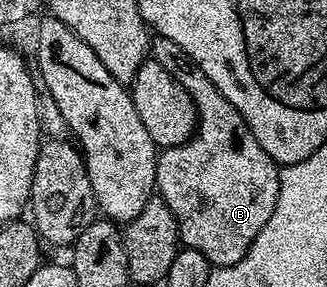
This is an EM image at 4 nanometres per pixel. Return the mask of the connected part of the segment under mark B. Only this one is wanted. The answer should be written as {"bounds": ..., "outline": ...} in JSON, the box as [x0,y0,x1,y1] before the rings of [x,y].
{"bounds":[150,35,280,267],"outline":[[[160,35],[151,42],[150,55],[169,75],[176,77],[180,85],[184,85],[188,97],[192,97],[198,110],[198,126],[192,138],[175,147],[159,150],[154,178],[157,198],[163,199],[168,209],[172,209],[172,217],[176,217],[178,222],[178,238],[182,247],[191,247],[204,253],[214,267],[236,265],[236,261],[246,256],[260,229],[268,225],[272,209],[276,209],[276,197],[280,193],[279,164],[268,157],[264,149],[260,149],[260,141],[256,141],[244,117],[236,113],[236,105],[232,105],[232,101],[228,101],[228,97],[224,97],[224,93],[220,93],[220,89],[216,89],[208,77],[204,77],[204,69],[200,69],[200,65],[196,65],[196,61],[192,61],[192,57],[180,49],[180,45]]]}

